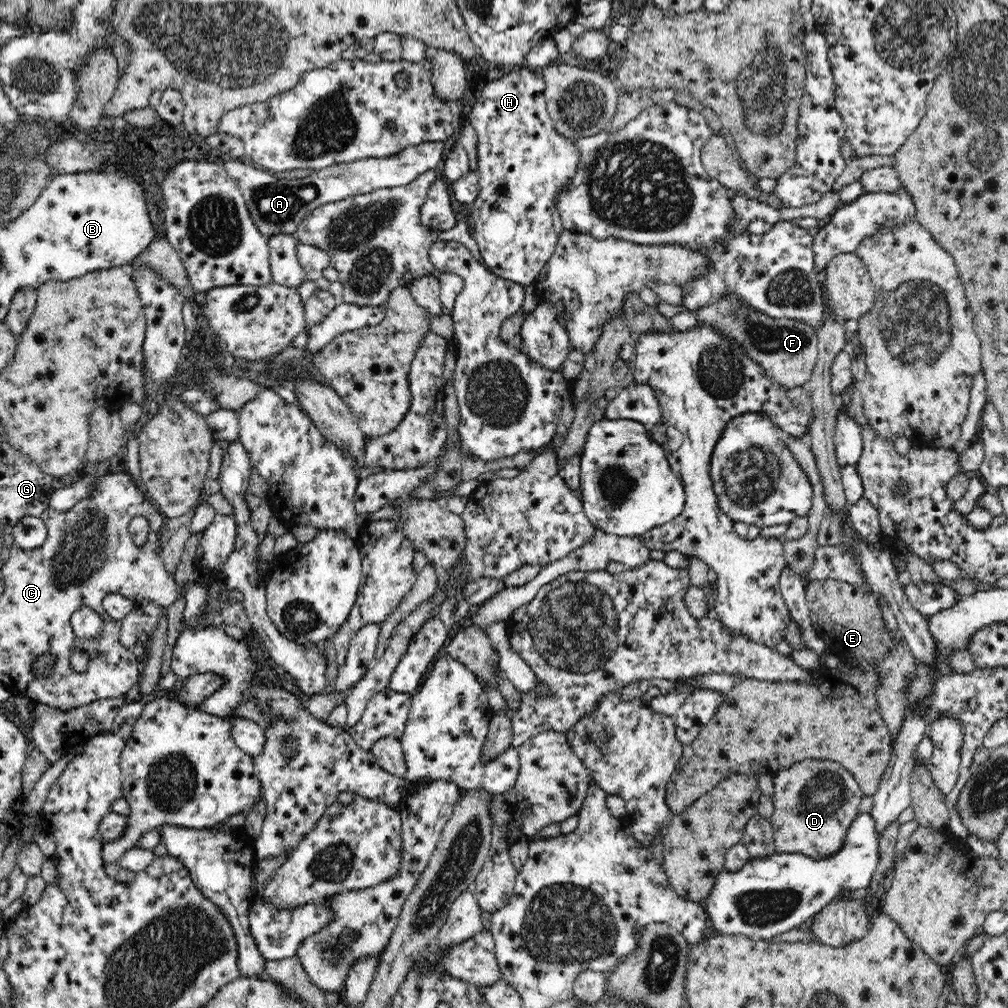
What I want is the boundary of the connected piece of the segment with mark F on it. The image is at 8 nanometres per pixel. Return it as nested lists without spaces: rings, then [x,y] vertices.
[[[736,297],[721,298],[697,309],[697,314],[701,324],[715,326],[723,334],[729,334],[766,371],[772,382],[784,388],[797,388],[806,384],[812,376],[819,357],[819,346],[816,326],[810,326],[809,322],[772,318],[752,310]]]

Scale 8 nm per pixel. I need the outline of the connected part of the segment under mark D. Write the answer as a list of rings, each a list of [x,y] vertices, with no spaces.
[[[804,759],[772,774],[773,813],[768,818],[773,828],[774,850],[778,854],[804,854],[820,860],[834,856],[842,848],[846,833],[860,814],[864,794],[853,774],[840,763],[831,760]]]

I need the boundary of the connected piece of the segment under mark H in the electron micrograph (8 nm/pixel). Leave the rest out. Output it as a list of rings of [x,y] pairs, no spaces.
[[[527,66],[509,69],[497,79],[486,82],[466,119],[478,134],[480,194],[472,205],[472,227],[483,263],[492,273],[523,286],[540,275],[555,253],[560,235],[565,230],[558,210],[560,194],[572,186],[582,160],[578,142],[556,131],[547,111],[544,91],[545,82],[539,71]]]

